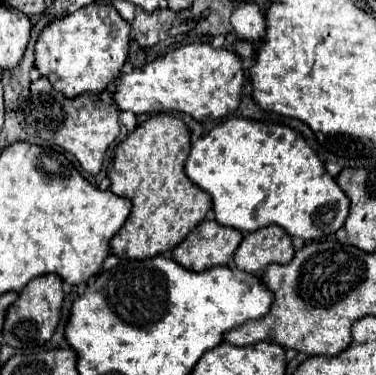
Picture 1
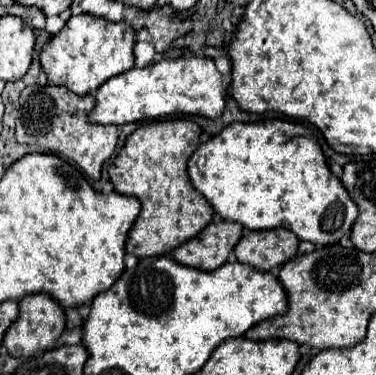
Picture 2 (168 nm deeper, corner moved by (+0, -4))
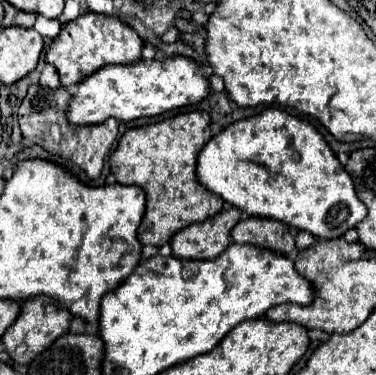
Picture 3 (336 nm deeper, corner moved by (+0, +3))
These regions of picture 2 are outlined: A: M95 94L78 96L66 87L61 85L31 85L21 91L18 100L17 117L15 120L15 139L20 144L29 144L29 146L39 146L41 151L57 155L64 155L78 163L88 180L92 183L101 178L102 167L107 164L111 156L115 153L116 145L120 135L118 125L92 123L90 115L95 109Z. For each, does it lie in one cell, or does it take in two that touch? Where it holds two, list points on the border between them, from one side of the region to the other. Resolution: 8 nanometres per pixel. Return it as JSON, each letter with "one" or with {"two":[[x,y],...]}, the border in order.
{"A":"one"}

